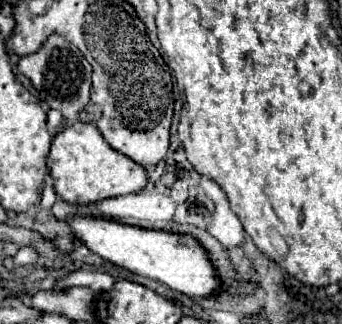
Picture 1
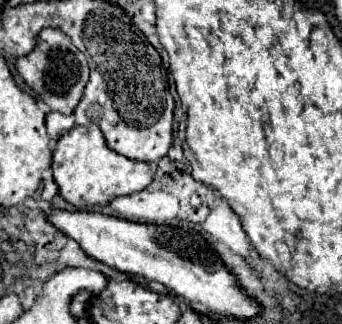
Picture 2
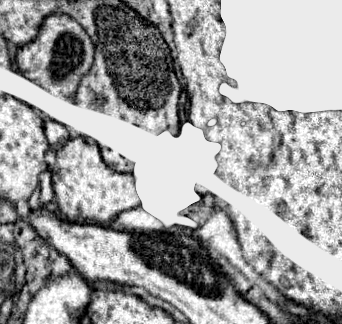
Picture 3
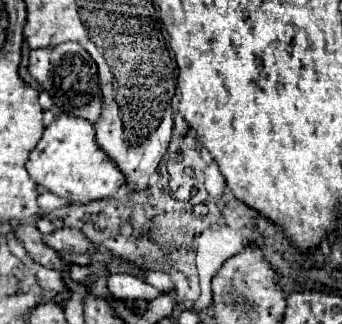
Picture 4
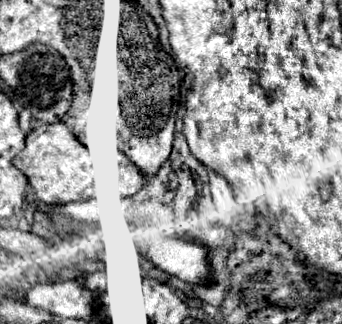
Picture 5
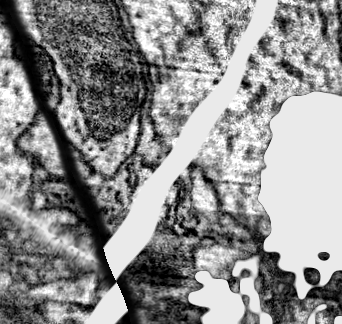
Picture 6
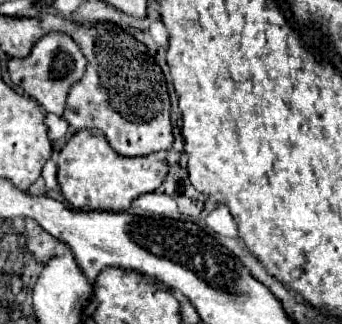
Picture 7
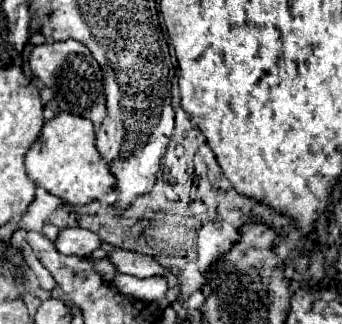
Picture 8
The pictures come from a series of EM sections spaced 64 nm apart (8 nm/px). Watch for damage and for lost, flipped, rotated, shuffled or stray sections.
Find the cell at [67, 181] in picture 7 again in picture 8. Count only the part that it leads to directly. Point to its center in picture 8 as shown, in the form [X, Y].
[65, 161]

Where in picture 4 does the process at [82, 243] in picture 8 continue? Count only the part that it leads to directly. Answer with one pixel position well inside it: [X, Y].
[61, 240]

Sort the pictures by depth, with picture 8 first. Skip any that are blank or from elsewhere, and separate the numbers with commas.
8, 4, 6, 5, 1, 2, 3, 7

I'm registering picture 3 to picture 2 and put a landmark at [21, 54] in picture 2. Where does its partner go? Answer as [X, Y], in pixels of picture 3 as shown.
[27, 42]

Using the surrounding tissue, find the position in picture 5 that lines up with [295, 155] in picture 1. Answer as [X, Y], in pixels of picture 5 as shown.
[303, 160]

